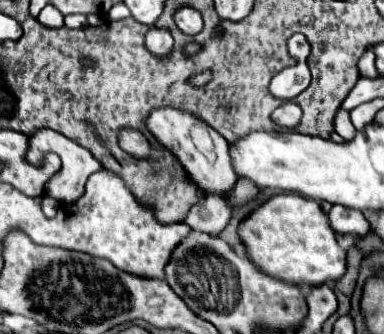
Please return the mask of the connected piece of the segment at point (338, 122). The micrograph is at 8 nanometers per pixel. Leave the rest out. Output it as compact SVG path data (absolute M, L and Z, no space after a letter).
M340 108L338 112L336 112L336 118L334 118L334 128L336 128L336 132L344 138L344 140L350 140L350 138L354 138L354 132L356 132L356 128L352 126L352 122L350 122L350 116L348 116L348 110L344 110L344 108Z

